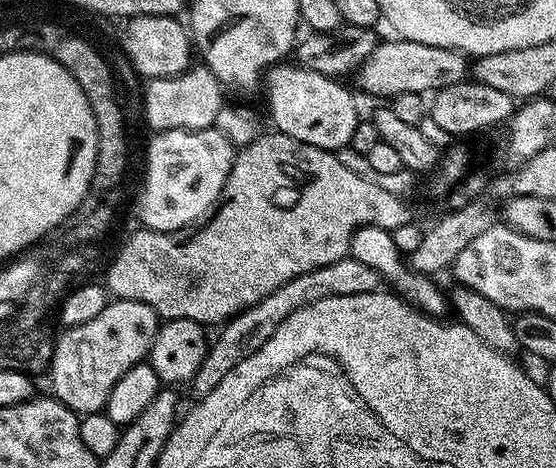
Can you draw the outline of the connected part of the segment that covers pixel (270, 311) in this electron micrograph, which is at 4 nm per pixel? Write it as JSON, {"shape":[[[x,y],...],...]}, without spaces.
{"shape":[[[351,258],[331,262],[331,266],[319,266],[319,270],[307,270],[307,274],[291,278],[291,282],[283,282],[283,286],[279,286],[279,290],[271,290],[263,302],[255,302],[255,306],[220,325],[218,332],[221,333],[209,340],[209,349],[205,352],[199,370],[195,370],[193,375],[191,389],[194,397],[211,394],[211,390],[215,390],[215,386],[219,386],[219,382],[223,382],[223,378],[227,378],[227,374],[231,374],[231,370],[243,362],[243,358],[251,358],[251,354],[255,354],[255,350],[259,350],[259,346],[263,346],[263,342],[267,342],[267,338],[271,338],[271,334],[275,334],[275,330],[279,330],[279,326],[283,326],[291,314],[295,314],[295,310],[303,310],[303,306],[311,306],[323,298],[367,294],[378,291],[378,288],[377,272],[371,270],[371,266],[363,266],[363,262],[355,262]]]}

